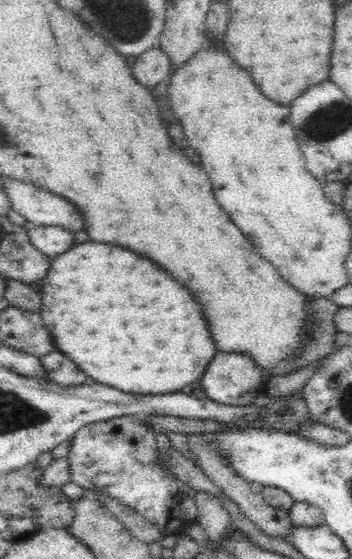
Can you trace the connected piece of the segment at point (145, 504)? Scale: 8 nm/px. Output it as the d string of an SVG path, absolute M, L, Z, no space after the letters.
M123 415L83 426L71 439L69 446L67 456L69 482L83 488L85 495L90 498L97 498L98 500L99 495L107 495L111 499L117 499L129 509L144 516L151 524L158 525L158 528L165 535L187 534L195 520L183 519L187 522L184 527L179 524L179 516L175 514L175 508L179 508L183 495L177 484L178 478L172 473L171 469L168 470L167 461L163 461L165 455L159 452L156 436L157 433L145 424L142 417L136 415Z

